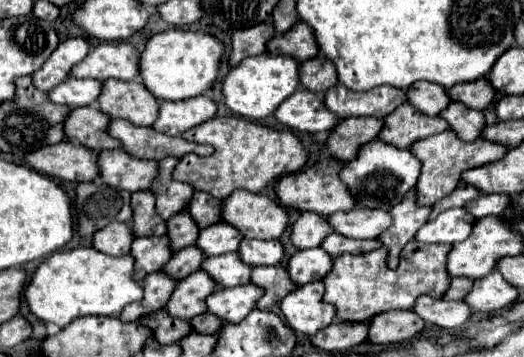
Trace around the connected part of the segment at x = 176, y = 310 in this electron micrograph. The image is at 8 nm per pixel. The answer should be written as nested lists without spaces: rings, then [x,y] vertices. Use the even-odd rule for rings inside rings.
[[[195,270],[191,276],[177,282],[165,310],[173,318],[181,320],[195,318],[197,314],[205,312],[205,298],[213,290],[215,286],[213,282],[209,282],[209,276],[203,270]]]

